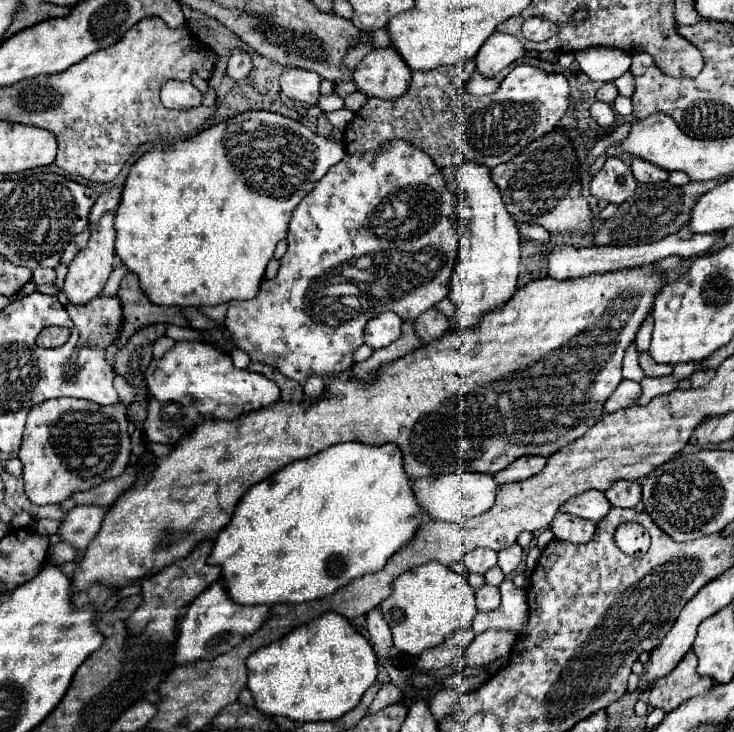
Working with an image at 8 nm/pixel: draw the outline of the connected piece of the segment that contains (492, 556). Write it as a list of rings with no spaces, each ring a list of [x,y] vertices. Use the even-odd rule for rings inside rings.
[[[474,549],[464,557],[464,563],[470,573],[484,575],[488,569],[496,565],[496,553],[492,549]]]

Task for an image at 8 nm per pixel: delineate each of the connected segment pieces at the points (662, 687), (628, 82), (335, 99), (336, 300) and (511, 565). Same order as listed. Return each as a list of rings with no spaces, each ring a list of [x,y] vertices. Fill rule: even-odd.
[[[692,651],[684,655],[684,659],[674,667],[674,671],[660,679],[650,689],[650,705],[668,711],[674,711],[678,705],[696,697],[698,693],[706,693],[714,687],[714,679],[702,677],[696,673],[698,659]]]
[[[624,73],[622,77],[618,77],[618,79],[614,81],[614,85],[618,87],[618,93],[620,93],[620,95],[632,97],[632,93],[634,93],[634,77],[632,77],[630,73]]]
[[[322,95],[318,99],[318,107],[322,107],[322,111],[330,113],[330,111],[338,111],[344,107],[344,101],[338,95]]]
[[[392,139],[392,141],[384,143],[378,151],[368,151],[368,153],[360,153],[360,155],[346,155],[338,165],[334,165],[324,175],[324,179],[320,179],[320,183],[316,183],[314,191],[310,191],[302,199],[302,203],[296,207],[296,211],[292,213],[290,227],[288,227],[288,235],[286,235],[288,251],[280,259],[282,265],[280,265],[280,271],[278,271],[276,279],[262,281],[262,287],[260,287],[260,293],[258,293],[256,299],[250,299],[250,301],[230,301],[228,303],[228,313],[226,313],[224,325],[226,325],[228,333],[232,335],[232,341],[236,343],[236,347],[240,347],[242,351],[246,351],[250,355],[250,361],[258,361],[258,363],[272,365],[282,375],[286,375],[288,379],[294,379],[300,385],[304,385],[310,375],[326,377],[326,375],[338,375],[338,373],[350,369],[354,365],[354,351],[364,343],[360,339],[362,337],[362,331],[364,331],[364,325],[374,315],[378,315],[382,311],[394,311],[404,321],[416,321],[420,313],[428,311],[438,301],[442,301],[444,297],[448,297],[448,293],[450,293],[450,277],[452,277],[452,269],[448,269],[448,267],[454,267],[456,265],[456,255],[460,253],[460,227],[464,227],[464,223],[460,223],[460,211],[458,211],[458,207],[460,207],[460,195],[454,195],[448,189],[446,179],[442,177],[440,169],[434,165],[432,157],[428,157],[428,153],[420,151],[418,147],[412,147],[408,141],[396,141],[396,139]],[[418,251],[428,251],[428,261],[434,255],[440,255],[446,269],[428,269],[428,263],[416,263],[416,261],[412,261],[412,255],[418,253]],[[364,255],[372,255],[374,257],[372,271],[360,269],[360,273],[342,273],[342,269],[344,271],[354,269],[356,259],[360,259]]]
[[[518,543],[498,551],[498,567],[502,569],[504,575],[516,571],[516,567],[520,565],[520,559],[522,559],[522,549],[518,547]]]

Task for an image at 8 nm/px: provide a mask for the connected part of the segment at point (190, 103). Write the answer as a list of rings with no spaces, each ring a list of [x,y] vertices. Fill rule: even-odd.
[[[168,81],[162,89],[162,103],[168,109],[190,109],[202,103],[202,95],[192,83]]]

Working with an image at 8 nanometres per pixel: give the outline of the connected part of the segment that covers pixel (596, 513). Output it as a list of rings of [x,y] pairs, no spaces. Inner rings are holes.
[[[584,491],[584,495],[576,495],[568,499],[568,503],[560,507],[560,511],[582,517],[582,519],[590,519],[596,523],[610,511],[610,505],[602,491]]]

